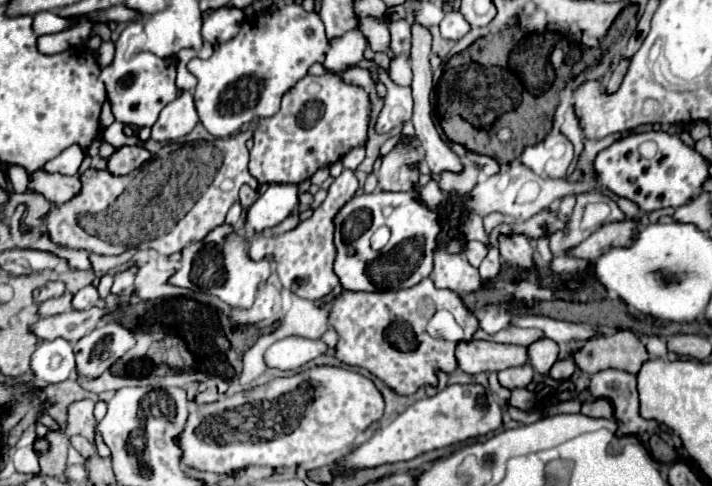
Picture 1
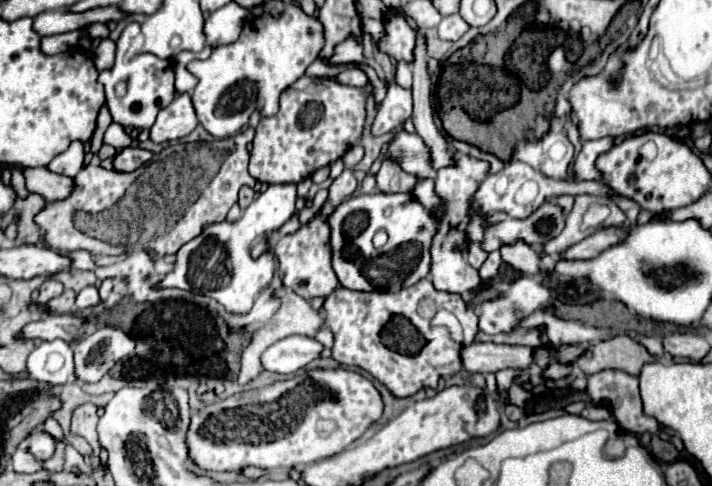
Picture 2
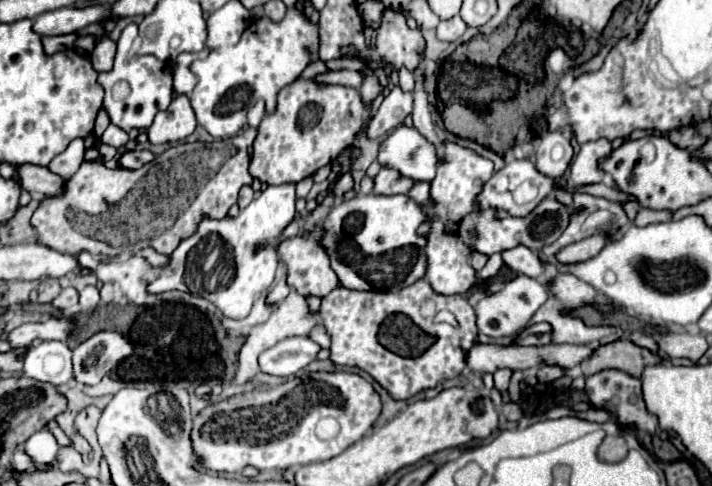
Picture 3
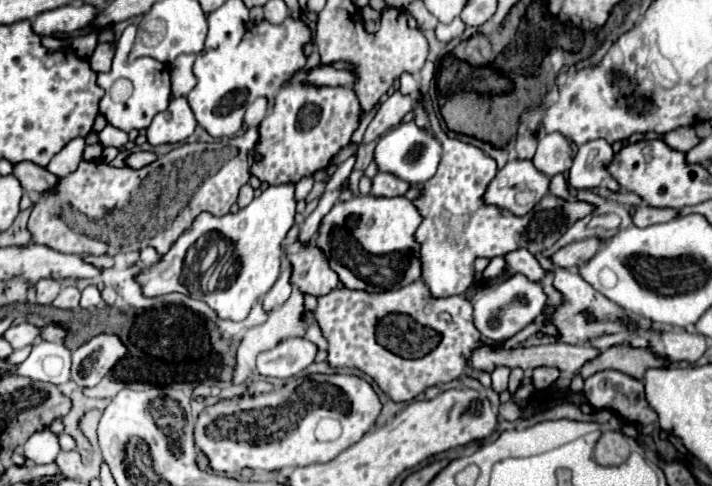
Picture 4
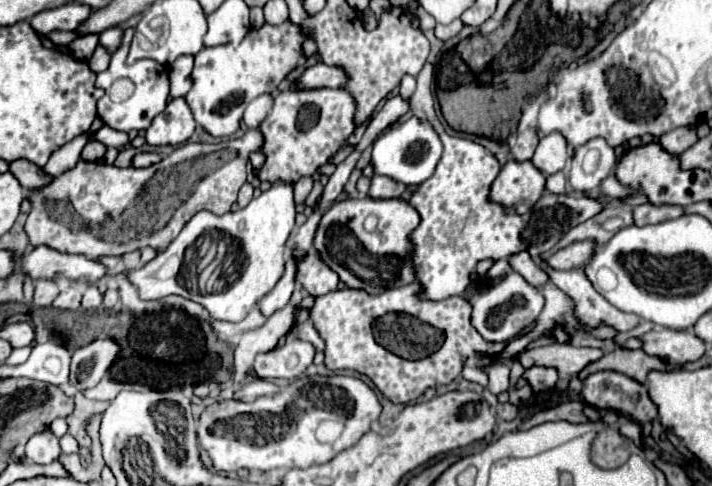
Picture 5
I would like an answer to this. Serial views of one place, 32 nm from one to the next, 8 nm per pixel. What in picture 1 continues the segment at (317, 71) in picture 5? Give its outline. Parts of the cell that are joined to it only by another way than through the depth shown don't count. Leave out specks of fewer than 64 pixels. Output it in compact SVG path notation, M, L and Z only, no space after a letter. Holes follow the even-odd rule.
M354 66L354 68L348 68L340 74L340 78L346 82L346 84L356 84L356 86L362 86L362 88L368 88L372 86L372 78L368 74L366 68L360 68L360 66Z

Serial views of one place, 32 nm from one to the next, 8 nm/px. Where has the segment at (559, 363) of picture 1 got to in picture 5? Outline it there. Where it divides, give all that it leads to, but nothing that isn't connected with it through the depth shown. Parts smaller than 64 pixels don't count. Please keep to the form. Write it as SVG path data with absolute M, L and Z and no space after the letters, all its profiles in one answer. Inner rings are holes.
M544 366L526 368L522 376L524 376L524 380L532 386L534 392L550 390L550 388L554 388L554 384L556 384L556 380L558 380L556 368L544 368Z

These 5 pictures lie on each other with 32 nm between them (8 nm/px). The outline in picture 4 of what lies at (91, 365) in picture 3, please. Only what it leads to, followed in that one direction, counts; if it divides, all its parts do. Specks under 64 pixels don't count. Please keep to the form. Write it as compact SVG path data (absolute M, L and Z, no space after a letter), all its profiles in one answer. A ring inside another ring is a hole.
M100 334L72 352L72 382L80 388L96 386L114 364L126 356L126 346L114 334Z

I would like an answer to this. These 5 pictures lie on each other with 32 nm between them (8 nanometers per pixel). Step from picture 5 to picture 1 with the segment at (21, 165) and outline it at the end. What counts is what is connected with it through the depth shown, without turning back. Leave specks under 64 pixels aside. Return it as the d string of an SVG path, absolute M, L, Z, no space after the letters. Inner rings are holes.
M36 170L28 174L28 190L40 192L54 204L62 204L70 200L80 190L80 180L76 176L50 174L46 170Z

